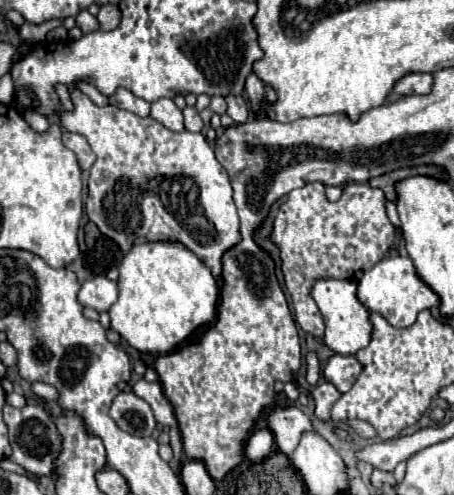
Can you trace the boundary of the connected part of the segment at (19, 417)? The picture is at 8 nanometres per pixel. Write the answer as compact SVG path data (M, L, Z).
M9 404L3 406L3 420L9 428L9 442L13 448L11 460L33 472L35 476L51 476L57 474L57 458L63 450L63 436L57 432L53 416L41 404L29 404L23 408L13 408Z

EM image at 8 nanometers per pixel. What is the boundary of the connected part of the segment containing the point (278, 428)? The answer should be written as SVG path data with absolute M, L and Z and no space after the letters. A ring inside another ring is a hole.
M287 406L287 408L275 408L267 416L267 428L271 430L275 444L281 452L287 456L293 452L293 448L299 444L301 432L313 430L309 418L297 408L297 406Z

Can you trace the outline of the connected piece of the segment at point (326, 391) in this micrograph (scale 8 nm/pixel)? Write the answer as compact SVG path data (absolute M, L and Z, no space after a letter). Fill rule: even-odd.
M323 382L321 386L317 384L311 394L313 394L313 400L315 400L315 416L321 418L321 420L329 420L331 418L329 410L339 400L341 392L335 388L335 384Z

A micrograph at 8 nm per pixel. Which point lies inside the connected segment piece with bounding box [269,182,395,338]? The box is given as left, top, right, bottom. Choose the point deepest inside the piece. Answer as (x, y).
(316, 238)

